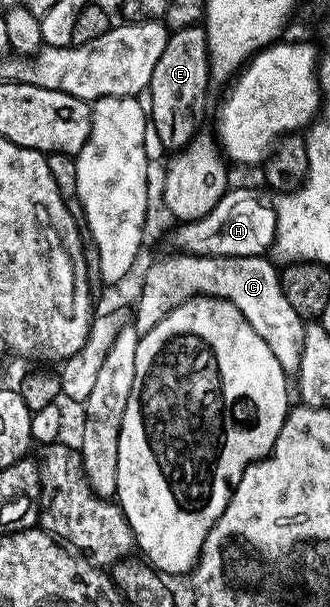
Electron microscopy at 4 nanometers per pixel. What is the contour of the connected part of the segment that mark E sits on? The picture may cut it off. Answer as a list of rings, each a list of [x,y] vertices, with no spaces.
[[[196,25],[171,31],[167,44],[157,66],[149,88],[149,123],[156,127],[161,145],[174,153],[188,147],[191,140],[200,134],[203,114],[207,111],[207,90],[213,87],[211,78],[211,58],[207,52],[207,33]]]

